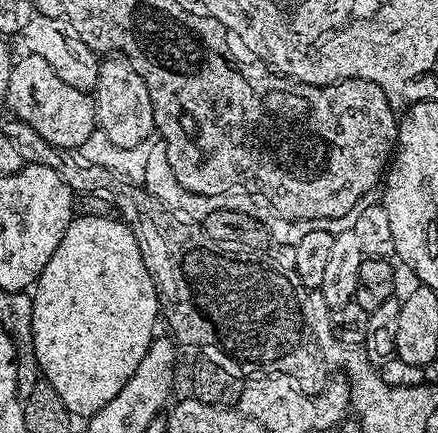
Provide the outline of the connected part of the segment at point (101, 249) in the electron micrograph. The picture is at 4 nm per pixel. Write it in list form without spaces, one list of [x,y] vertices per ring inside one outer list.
[[[78,215],[71,219],[64,237],[60,237],[60,245],[56,245],[56,253],[52,253],[48,265],[44,265],[44,273],[40,273],[38,282],[32,288],[32,298],[34,301],[32,305],[32,337],[34,338],[34,352],[36,353],[41,378],[48,385],[52,385],[52,389],[56,389],[56,393],[60,393],[60,401],[64,401],[64,405],[70,411],[71,416],[83,415],[83,417],[89,417],[95,415],[97,411],[104,409],[104,405],[108,405],[108,401],[112,401],[112,397],[116,397],[116,393],[120,393],[120,389],[124,389],[124,385],[128,385],[128,377],[132,377],[132,373],[136,373],[136,365],[140,365],[144,353],[148,353],[150,344],[156,338],[154,326],[160,323],[158,291],[154,288],[153,277],[150,276],[144,265],[140,245],[136,241],[130,226],[123,223],[121,218],[118,217]]]

